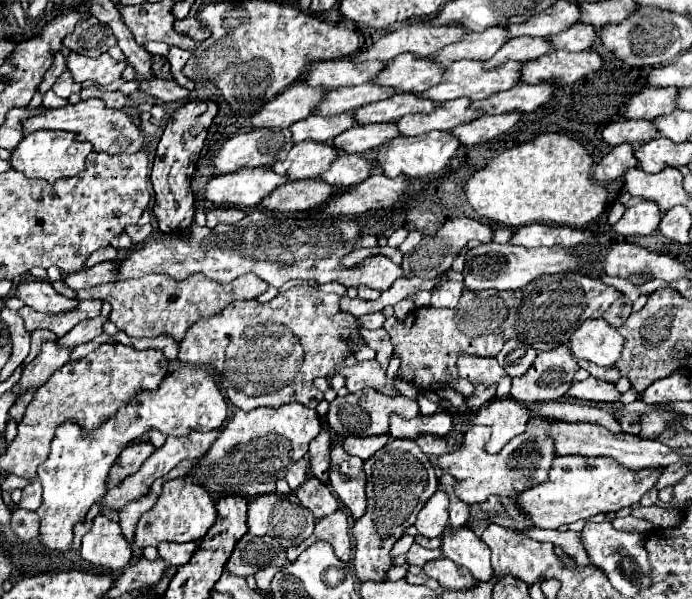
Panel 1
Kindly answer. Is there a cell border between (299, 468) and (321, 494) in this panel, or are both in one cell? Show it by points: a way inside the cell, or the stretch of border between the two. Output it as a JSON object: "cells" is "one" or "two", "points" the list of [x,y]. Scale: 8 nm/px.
{"cells":"two","points":[[295,492],[303,485],[303,482],[307,480],[309,474]]}

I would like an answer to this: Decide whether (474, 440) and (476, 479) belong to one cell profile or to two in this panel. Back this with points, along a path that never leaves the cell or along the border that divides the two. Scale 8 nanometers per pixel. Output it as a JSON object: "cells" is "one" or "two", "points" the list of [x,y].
{"cells":"one","points":[[468,460]]}

